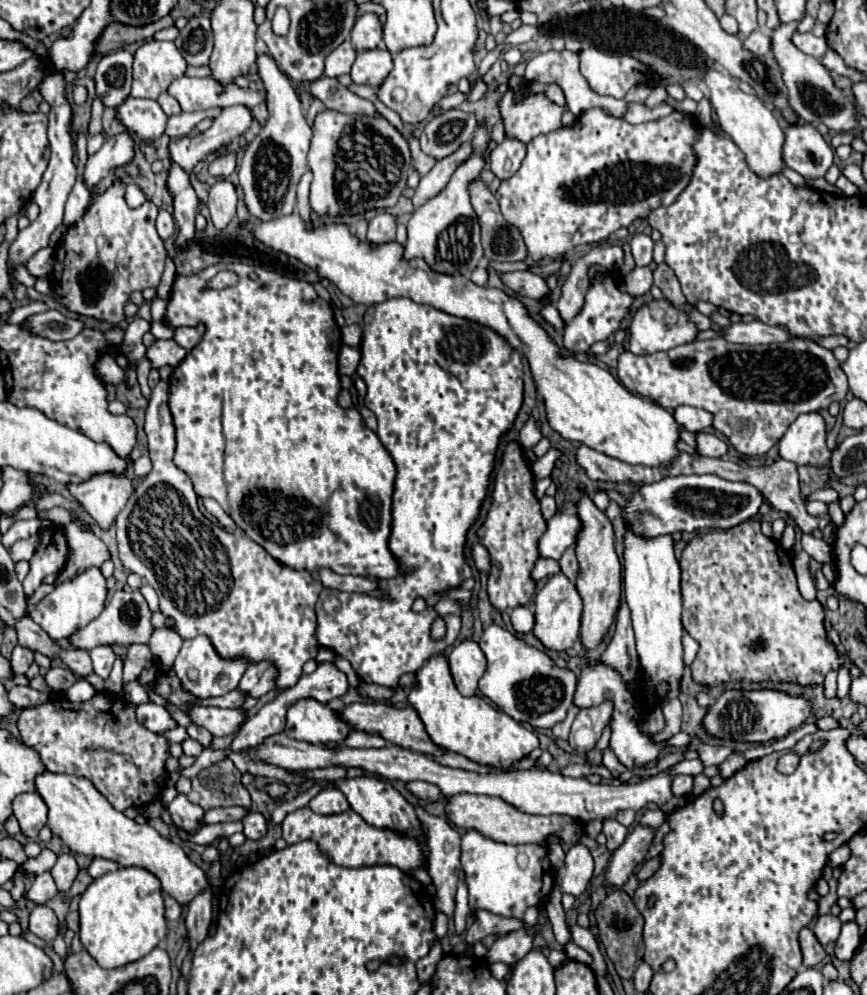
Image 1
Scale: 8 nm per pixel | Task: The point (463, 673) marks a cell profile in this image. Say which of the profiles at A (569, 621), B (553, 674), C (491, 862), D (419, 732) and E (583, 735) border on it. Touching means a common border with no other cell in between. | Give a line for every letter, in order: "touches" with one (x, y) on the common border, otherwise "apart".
A: apart
B: touches (485, 667)
C: apart
D: apart
E: apart

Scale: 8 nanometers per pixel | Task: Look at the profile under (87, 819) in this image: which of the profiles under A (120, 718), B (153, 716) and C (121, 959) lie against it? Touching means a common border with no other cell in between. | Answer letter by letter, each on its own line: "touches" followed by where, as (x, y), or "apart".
A: touches (93, 786)
B: apart
C: touches (149, 872)

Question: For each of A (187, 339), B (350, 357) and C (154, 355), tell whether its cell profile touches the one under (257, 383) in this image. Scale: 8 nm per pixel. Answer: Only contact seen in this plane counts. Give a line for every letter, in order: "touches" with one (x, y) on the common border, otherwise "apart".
A: touches (194, 327)
B: touches (337, 361)
C: touches (181, 360)

